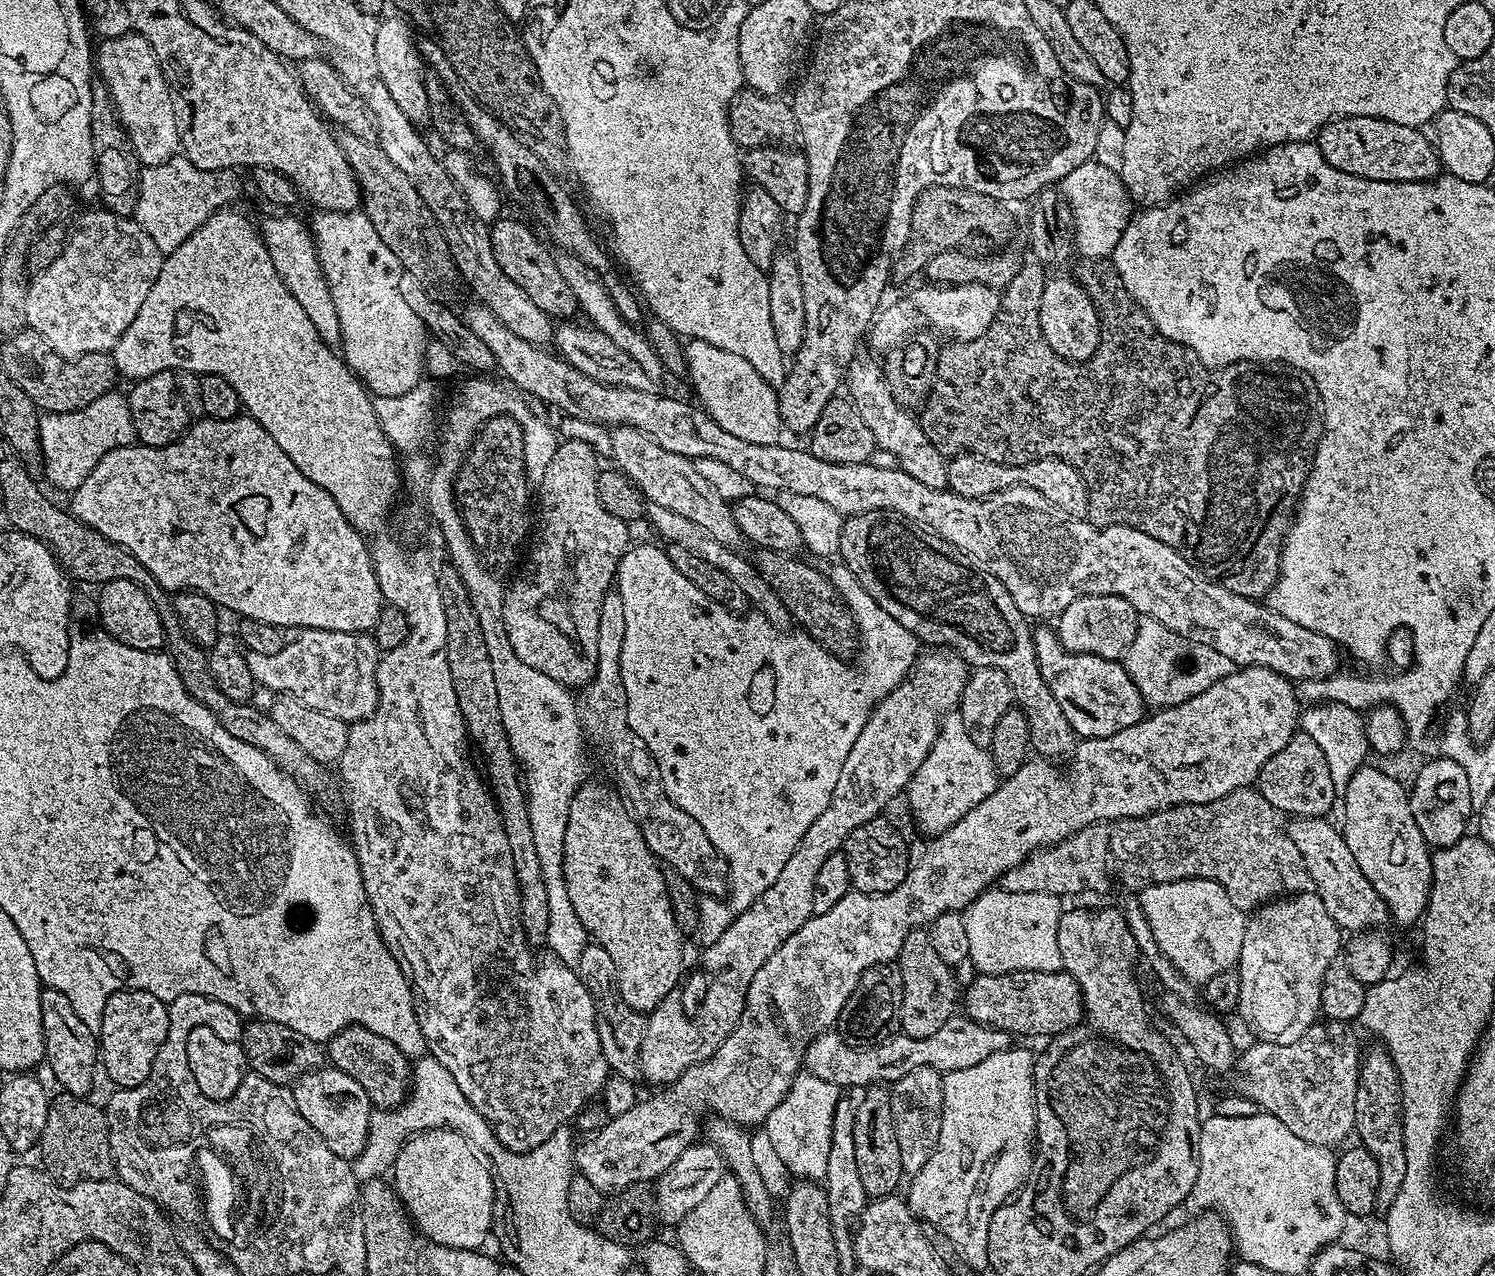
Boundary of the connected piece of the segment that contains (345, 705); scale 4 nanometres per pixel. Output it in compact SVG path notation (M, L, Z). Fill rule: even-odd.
M305 628L297 640L289 639L278 654L247 653L250 662L250 674L254 674L257 685L269 687L274 693L288 692L297 696L306 706L334 714L349 722L365 720L378 706L378 682L376 671L381 658L381 650L371 635L362 632L339 632L321 628Z

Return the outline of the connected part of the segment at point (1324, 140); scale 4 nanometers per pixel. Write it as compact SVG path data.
M1339 116L1323 124L1314 137L1320 153L1338 170L1367 180L1382 182L1431 182L1441 175L1442 165L1437 145L1424 137L1419 128L1398 126L1382 118Z

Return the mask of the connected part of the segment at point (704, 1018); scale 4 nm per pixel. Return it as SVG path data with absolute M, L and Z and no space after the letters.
M928 650L917 655L912 668L905 675L902 683L893 692L886 694L876 704L876 709L872 711L872 717L862 726L862 734L850 746L850 754L846 754L846 762L842 762L842 770L838 774L838 783L834 786L834 794L830 798L830 806L814 818L810 830L802 834L802 842L794 846L794 854L790 854L790 859L786 861L786 866L782 866L782 874L774 878L774 886L770 890L762 893L754 903L741 915L732 921L731 926L718 938L718 942L707 945L704 951L704 964L712 968L716 977L708 984L708 989L704 992L704 1005L700 1008L700 1013L696 1017L687 1016L684 1013L684 1004L676 994L667 996L663 1002L651 1012L647 1013L644 1033L642 1034L642 1046L640 1047L640 1076L648 1079L656 1086L667 1086L673 1084L683 1072L690 1070L690 1066L706 1062L730 1038L734 1026L742 1018L742 1010L746 1006L746 990L750 986L750 978L758 974L758 966L794 934L794 930L802 927L807 920L814 915L814 877L818 874L818 869L826 863L826 858L830 854L843 849L846 838L858 826L866 822L877 819L880 812L896 795L903 793L907 789L908 783L912 781L912 775L922 766L926 760L926 754L934 746L934 742L940 733L940 725L946 714L957 711L960 695L968 681L970 665L961 656L951 650Z

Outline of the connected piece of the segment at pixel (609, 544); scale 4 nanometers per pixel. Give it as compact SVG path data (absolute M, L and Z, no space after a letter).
M561 439L547 463L543 465L540 483L540 541L529 547L528 561L520 572L520 577L504 589L504 625L510 638L510 646L514 646L514 654L526 662L526 666L534 666L542 670L554 682L565 689L583 689L591 682L596 673L598 662L598 626L600 611L606 594L613 587L616 569L620 567L620 559L630 547L628 541L629 525L623 520L614 518L602 502L598 502L598 455L586 442Z

